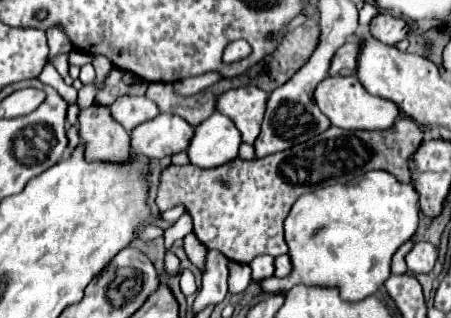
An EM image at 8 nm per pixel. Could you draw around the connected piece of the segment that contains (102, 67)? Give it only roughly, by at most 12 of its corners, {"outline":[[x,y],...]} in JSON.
{"outline":[[94,56],[92,66],[98,82],[112,70],[110,60]]}

